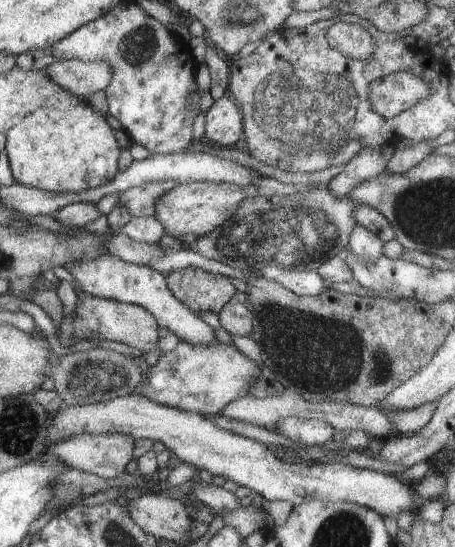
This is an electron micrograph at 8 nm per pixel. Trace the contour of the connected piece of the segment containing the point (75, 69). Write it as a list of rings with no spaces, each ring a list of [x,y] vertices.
[[[77,59],[55,61],[45,69],[46,75],[67,92],[84,100],[97,90],[104,90],[112,77],[105,59],[83,62]]]

